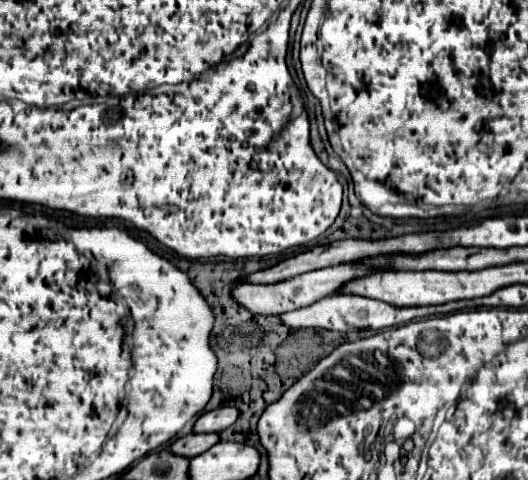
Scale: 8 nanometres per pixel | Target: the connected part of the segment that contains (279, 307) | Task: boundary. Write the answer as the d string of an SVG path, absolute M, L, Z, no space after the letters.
M340 264L340 266L334 266L334 268L322 268L322 270L312 270L312 272L306 272L306 274L300 274L300 276L294 276L290 280L284 280L284 282L276 282L276 284L240 284L232 290L232 296L236 298L236 302L240 306L244 306L246 310L254 312L254 314L286 314L290 310L296 310L296 308L304 308L304 306L310 306L312 302L324 298L324 296L330 296L330 294L336 294L340 290L340 286L356 280L356 278L362 278L362 276L368 276L368 274L376 274L376 272L382 272L382 270L364 270L364 266L354 266L354 264Z

